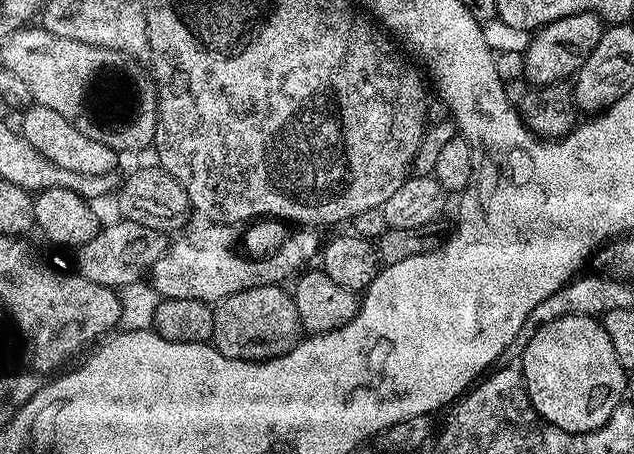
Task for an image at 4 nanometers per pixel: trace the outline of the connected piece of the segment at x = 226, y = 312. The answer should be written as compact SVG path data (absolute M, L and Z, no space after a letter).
M281 285L243 289L243 293L222 299L213 312L211 343L223 357L254 361L277 359L297 346L302 335L299 309L295 309L292 294Z

